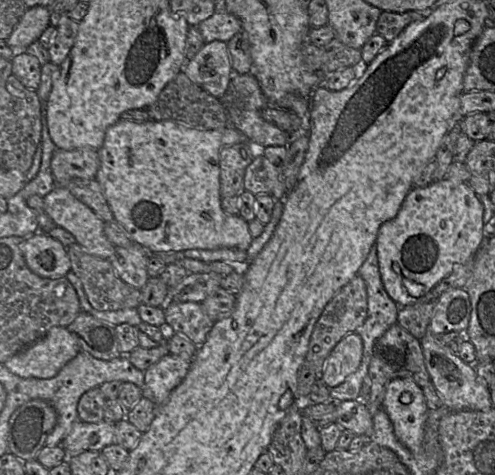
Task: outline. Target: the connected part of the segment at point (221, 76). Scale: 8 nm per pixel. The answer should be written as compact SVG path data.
M217 40L205 43L191 60L185 62L183 72L211 96L223 99L234 73L227 43Z

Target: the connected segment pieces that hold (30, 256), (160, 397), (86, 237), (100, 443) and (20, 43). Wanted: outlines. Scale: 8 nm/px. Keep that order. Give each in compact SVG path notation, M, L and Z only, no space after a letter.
M45 232L23 238L21 250L28 268L40 277L57 279L71 270L67 248Z
M168 354L144 372L145 385L151 391L156 407L167 401L171 392L186 377L190 366L191 360Z
M56 186L43 197L44 210L56 226L71 234L87 253L111 259L116 246L104 233L104 221L64 186Z
M77 420L71 432L61 442L67 457L74 457L84 451L101 451L114 444L115 423L102 420L99 423L87 423Z
M34 6L27 8L5 42L12 49L25 49L33 42L38 41L49 25L50 7Z

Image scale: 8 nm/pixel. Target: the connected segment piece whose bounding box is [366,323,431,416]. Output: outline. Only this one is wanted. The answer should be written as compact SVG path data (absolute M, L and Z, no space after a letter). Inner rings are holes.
M398 323L393 324L376 342L368 374L371 378L371 394L367 406L372 416L378 409L382 408L386 389L390 381L399 377L412 377L420 388L430 384L423 350L420 340L402 328Z

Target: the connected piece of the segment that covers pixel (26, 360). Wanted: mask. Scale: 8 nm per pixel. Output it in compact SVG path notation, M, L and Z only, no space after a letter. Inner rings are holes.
M53 327L42 338L13 355L4 366L22 378L50 379L80 351L76 338L66 327Z

